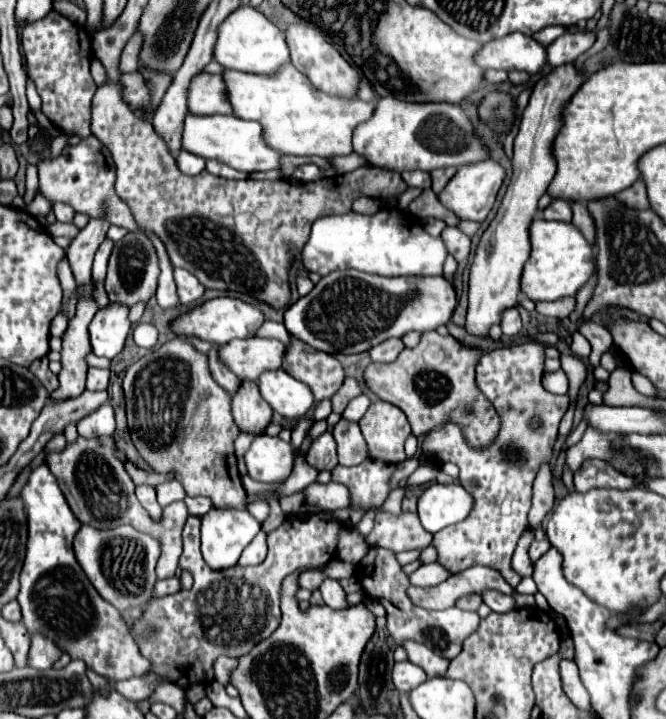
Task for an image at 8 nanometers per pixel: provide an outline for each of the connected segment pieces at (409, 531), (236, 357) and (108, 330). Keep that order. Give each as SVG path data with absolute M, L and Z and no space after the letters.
M378 513L376 515L376 525L372 529L372 533L366 537L368 545L374 545L374 547L384 547L384 549L390 549L394 553L398 551L412 551L412 549L426 549L430 543L432 543L432 533L424 531L422 529L422 523L418 519L416 513L402 513L402 515L392 515L392 513Z
M248 337L234 339L228 345L220 347L218 361L224 363L234 375L248 381L258 381L264 371L280 369L284 353L286 345L280 341Z
M108 303L94 315L90 323L90 343L94 355L114 359L122 351L132 325L128 313L128 305Z

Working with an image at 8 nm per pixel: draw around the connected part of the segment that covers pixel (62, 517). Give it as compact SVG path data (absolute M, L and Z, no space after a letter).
M48 465L32 471L22 489L22 499L28 515L28 551L20 573L18 603L28 631L54 637L54 645L62 653L86 661L94 673L106 679L120 681L148 673L150 661L136 649L122 615L100 597L76 561L72 541L82 523L70 511Z

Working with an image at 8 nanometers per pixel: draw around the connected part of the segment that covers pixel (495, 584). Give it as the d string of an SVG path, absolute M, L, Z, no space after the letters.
M476 565L472 569L466 569L464 573L450 575L446 581L442 581L436 587L408 587L408 597L414 605L422 609L448 609L454 607L460 597L466 595L482 595L484 591L500 591L506 595L512 595L514 589L500 577L500 573L492 567Z

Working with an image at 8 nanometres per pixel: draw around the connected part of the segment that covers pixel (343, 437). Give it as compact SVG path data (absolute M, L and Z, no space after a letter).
M340 419L336 425L334 425L334 439L338 443L338 459L340 459L340 465L346 465L346 467L354 467L354 465L360 465L362 461L368 459L368 451L366 451L366 441L360 433L360 427L358 423L354 421L348 421L348 419Z

